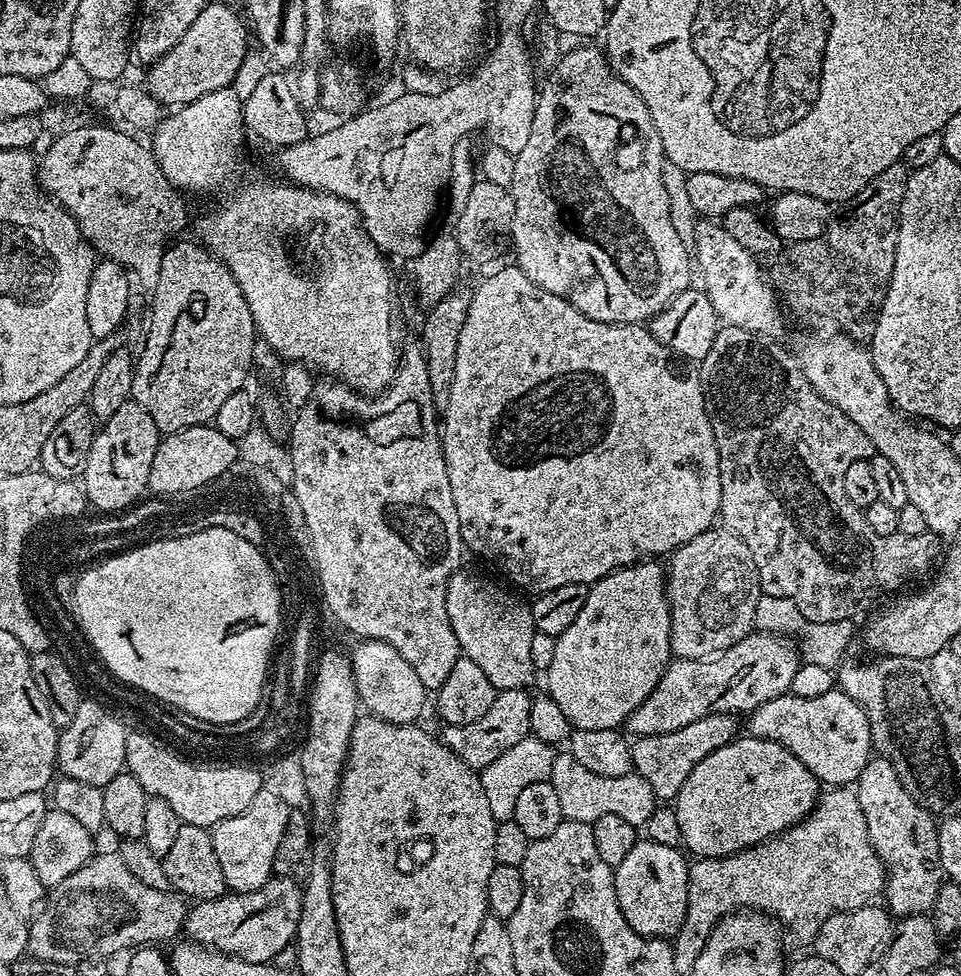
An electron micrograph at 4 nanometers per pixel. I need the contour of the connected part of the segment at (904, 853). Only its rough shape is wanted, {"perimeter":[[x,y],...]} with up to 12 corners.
{"perimeter":[[896,765],[854,785],[886,868],[889,913],[927,913],[942,883],[937,821]]}

